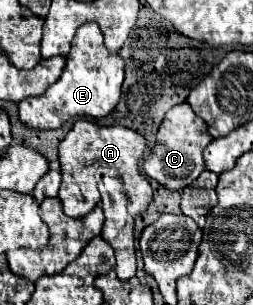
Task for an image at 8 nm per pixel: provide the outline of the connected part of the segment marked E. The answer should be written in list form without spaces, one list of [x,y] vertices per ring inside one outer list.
[[[94,22],[84,24],[78,28],[72,40],[72,50],[66,56],[66,68],[62,76],[42,96],[24,98],[18,104],[20,120],[38,130],[52,130],[60,128],[72,116],[92,116],[92,118],[108,116],[120,100],[122,80],[124,80],[124,60],[120,58],[120,54],[110,52],[104,46],[104,36]]]

